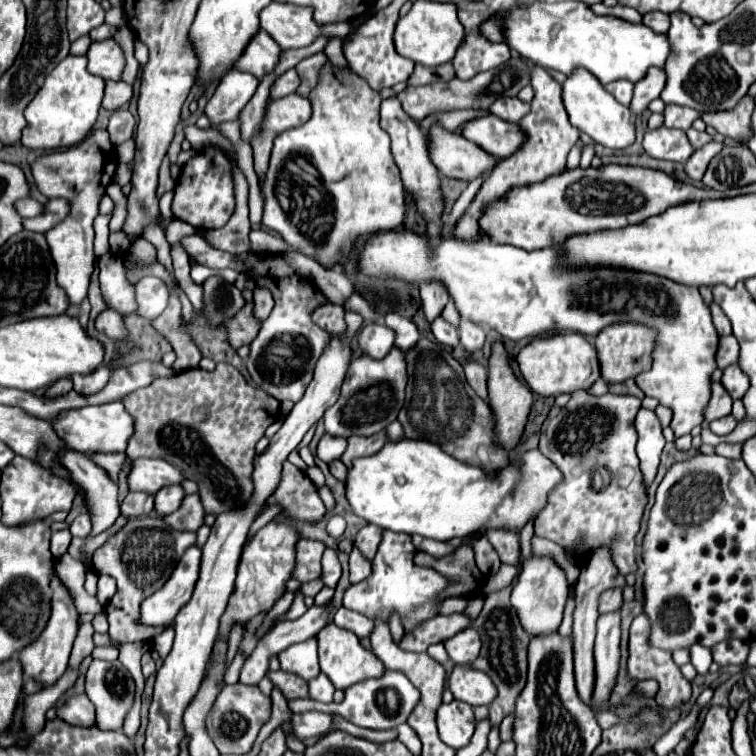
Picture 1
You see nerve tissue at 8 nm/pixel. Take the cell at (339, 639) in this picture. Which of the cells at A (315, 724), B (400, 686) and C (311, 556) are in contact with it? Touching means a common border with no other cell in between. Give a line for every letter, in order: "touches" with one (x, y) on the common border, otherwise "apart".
A: apart
B: touches (365, 679)
C: apart

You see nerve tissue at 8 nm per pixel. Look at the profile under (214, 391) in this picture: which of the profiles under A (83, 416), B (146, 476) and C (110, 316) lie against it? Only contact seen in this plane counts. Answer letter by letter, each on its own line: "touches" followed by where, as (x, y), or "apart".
A: touches (134, 424)
B: touches (162, 459)
C: apart

